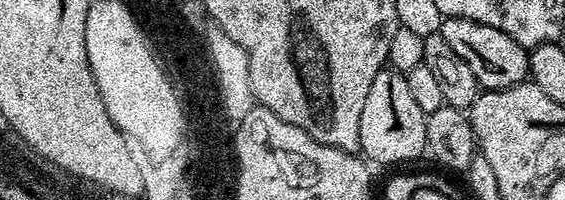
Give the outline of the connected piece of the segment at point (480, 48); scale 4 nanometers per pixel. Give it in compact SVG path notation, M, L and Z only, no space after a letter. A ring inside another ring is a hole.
M448 17L442 22L440 32L444 35L444 43L452 46L452 51L472 67L479 86L487 89L507 89L513 85L521 85L527 80L530 72L530 54L516 43L504 31L496 31L496 27L488 27L484 23L476 23L459 17Z

